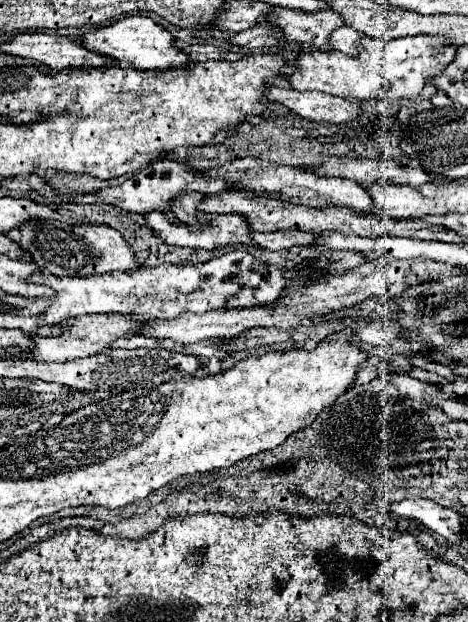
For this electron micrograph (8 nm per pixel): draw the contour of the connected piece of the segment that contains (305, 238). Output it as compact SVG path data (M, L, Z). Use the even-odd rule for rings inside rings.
M276 231L276 233L254 233L254 243L258 243L264 249L280 251L286 247L298 247L298 245L314 245L314 235L310 233L298 233L298 231Z

